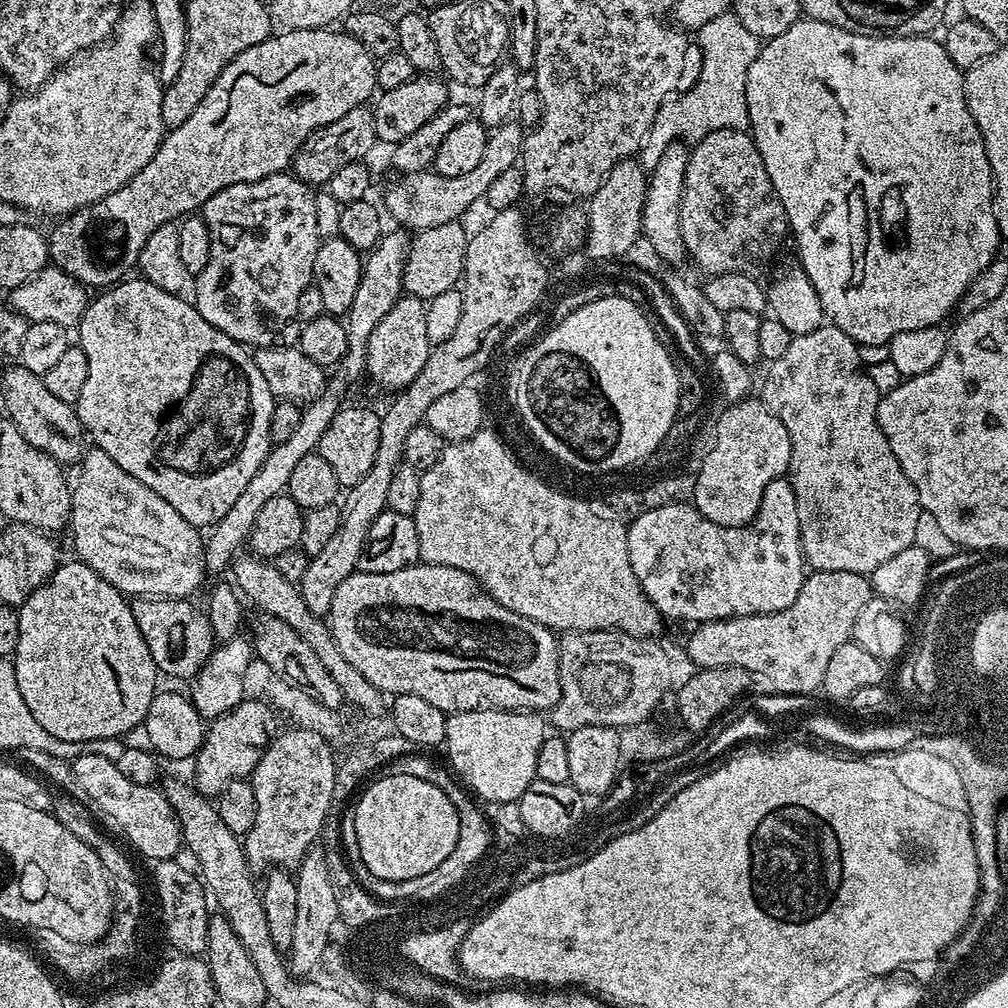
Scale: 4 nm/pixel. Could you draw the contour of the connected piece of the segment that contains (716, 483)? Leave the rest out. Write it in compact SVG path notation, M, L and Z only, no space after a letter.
M745 398L735 401L733 412L728 412L720 423L720 445L707 460L703 473L699 475L697 488L692 490L694 507L709 520L711 524L727 528L741 528L755 518L760 509L762 494L770 482L781 479L787 473L790 462L790 433L786 426L771 410L765 406L763 399Z

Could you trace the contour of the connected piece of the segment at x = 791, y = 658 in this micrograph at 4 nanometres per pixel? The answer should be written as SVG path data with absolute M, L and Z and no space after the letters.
M846 570L837 572L817 572L805 575L802 590L798 590L798 598L786 606L781 612L759 612L757 616L732 616L728 620L709 620L695 625L696 628L688 636L688 656L696 663L697 669L725 668L726 666L742 666L753 677L765 676L777 693L812 694L824 683L826 665L838 646L852 640L854 622L858 622L858 614L862 606L872 600L874 593L871 579L865 574L854 574Z

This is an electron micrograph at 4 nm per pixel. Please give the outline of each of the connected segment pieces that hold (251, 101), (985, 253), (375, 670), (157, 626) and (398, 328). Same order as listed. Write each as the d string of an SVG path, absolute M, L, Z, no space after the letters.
M331 27L284 30L279 33L281 36L273 34L258 42L258 46L250 46L250 50L238 54L238 58L218 74L214 86L206 90L206 98L198 102L194 114L165 135L154 158L150 158L132 180L57 223L60 225L48 236L49 261L92 290L119 284L131 273L128 272L131 268L133 271L137 267L146 238L158 230L158 226L203 209L206 201L218 194L218 190L226 190L226 186L277 176L295 161L296 151L312 133L330 122L338 122L342 114L367 105L377 91L376 60L358 38L343 30L332 31L336 30Z
M801 18L786 30L786 34L778 34L761 47L746 74L750 135L762 154L766 174L770 174L770 182L786 210L794 240L796 236L796 248L800 251L799 267L810 278L822 302L825 317L857 345L887 344L894 334L943 325L943 320L953 315L962 294L966 294L966 286L970 286L970 282L974 282L974 278L978 278L978 274L997 259L999 252L996 251L1002 243L992 209L992 171L982 134L966 102L964 72L950 62L950 54L946 54L943 43L932 39L936 38L931 35L863 36L821 20Z
M417 562L408 568L394 570L390 574L374 574L373 572L357 570L346 578L346 582L342 582L342 586L338 586L338 590L334 594L330 625L334 641L342 650L343 657L378 691L392 696L418 694L418 698L426 698L426 702L438 706L438 710L442 710L446 714L477 712L479 708L498 708L501 712L535 712L540 714L553 708L560 700L560 642L557 633L514 610L506 610L506 606L502 606L492 595L485 592L479 581L470 574L466 574L462 570L454 570L450 566Z
M137 596L131 601L134 622L146 638L150 658L154 658L157 669L176 680L191 681L202 670L214 647L212 627L207 615L192 605L191 599L170 600L154 596Z
M404 294L390 310L390 314L386 314L386 318L382 318L378 326L374 326L374 334L370 334L370 346L366 354L367 379L372 379L384 388L403 390L410 382L414 382L414 378L418 378L422 366L426 366L430 351L426 338L427 309L425 301Z

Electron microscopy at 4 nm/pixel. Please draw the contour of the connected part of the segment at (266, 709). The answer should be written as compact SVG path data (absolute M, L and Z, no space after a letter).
M243 699L237 708L222 714L207 725L204 741L195 755L194 785L197 791L209 798L216 798L230 782L251 777L264 749L277 731L276 716L272 712L276 713L273 705L265 701Z

